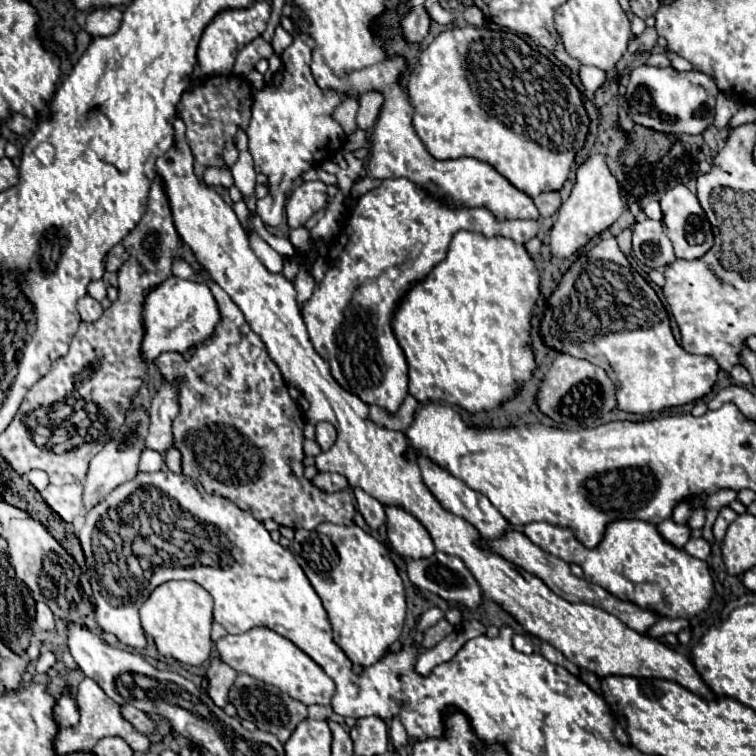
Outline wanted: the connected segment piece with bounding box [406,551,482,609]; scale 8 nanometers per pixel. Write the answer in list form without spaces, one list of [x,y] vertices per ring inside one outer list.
[[[436,551],[428,559],[418,559],[418,561],[406,559],[406,563],[408,563],[408,577],[410,577],[410,581],[414,585],[436,593],[436,595],[440,595],[446,601],[454,601],[458,605],[464,605],[468,609],[478,609],[480,607],[480,603],[482,603],[482,589],[480,589],[478,581],[474,579],[474,575],[466,569],[466,565],[458,557],[452,557],[452,555]]]

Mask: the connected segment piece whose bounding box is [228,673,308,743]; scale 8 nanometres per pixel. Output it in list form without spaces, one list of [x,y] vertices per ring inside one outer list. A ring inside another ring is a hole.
[[[246,673],[238,675],[236,683],[234,683],[232,689],[230,689],[228,701],[238,709],[240,719],[250,719],[250,721],[254,721],[258,729],[274,733],[282,743],[286,743],[288,737],[292,735],[292,731],[296,729],[296,725],[308,717],[306,707],[304,707],[300,701],[296,701],[296,699],[292,699],[290,695],[282,693],[278,687],[268,685],[268,683],[260,681],[260,679],[254,679],[254,677],[246,675]]]

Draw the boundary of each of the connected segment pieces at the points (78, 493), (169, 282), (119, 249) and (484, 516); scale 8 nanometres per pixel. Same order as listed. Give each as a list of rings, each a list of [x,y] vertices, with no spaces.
[[[80,483],[48,485],[42,491],[42,497],[64,521],[72,521],[76,515],[82,513],[82,485]]]
[[[168,277],[160,287],[150,291],[144,301],[144,343],[142,355],[146,361],[154,361],[164,351],[178,351],[184,353],[190,347],[200,347],[206,343],[220,321],[220,311],[216,299],[206,283],[186,281],[180,277]]]
[[[122,243],[114,245],[114,247],[106,253],[106,257],[104,257],[104,261],[106,261],[106,271],[118,271],[120,265],[122,265],[126,259],[128,259],[128,255],[126,255]]]
[[[416,453],[416,463],[418,463],[420,471],[422,471],[422,479],[424,479],[426,487],[434,493],[434,497],[442,503],[442,507],[448,509],[450,513],[454,513],[454,515],[464,517],[466,521],[470,521],[470,523],[480,531],[480,535],[482,535],[484,539],[498,539],[498,537],[502,537],[502,535],[510,529],[510,523],[502,517],[502,513],[500,513],[484,495],[472,491],[472,489],[466,487],[460,479],[452,477],[446,469],[442,469],[440,465],[436,465],[434,461],[430,461],[428,457],[424,457],[424,455],[420,455],[420,453]]]

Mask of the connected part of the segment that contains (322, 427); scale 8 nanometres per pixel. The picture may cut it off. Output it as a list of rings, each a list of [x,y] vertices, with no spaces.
[[[318,423],[316,425],[316,443],[322,451],[328,451],[336,441],[336,429],[330,423]]]

